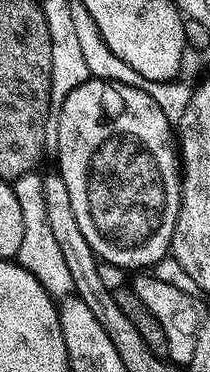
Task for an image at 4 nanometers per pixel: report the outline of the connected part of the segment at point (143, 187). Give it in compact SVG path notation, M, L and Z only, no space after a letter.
M91 77L86 83L79 85L79 89L71 89L71 93L67 93L67 97L63 101L63 109L57 115L57 128L59 129L59 141L55 152L56 170L63 177L63 185L67 185L67 194L71 197L71 206L73 206L76 219L79 220L79 229L83 229L83 237L87 237L87 245L91 245L98 260L111 267L126 269L145 267L141 269L149 269L160 259L166 258L171 251L169 242L175 233L175 217L179 217L181 165L179 151L175 146L175 127L174 124L167 121L167 117L163 117L163 109L159 109L159 105L155 105L155 101L139 89Z

